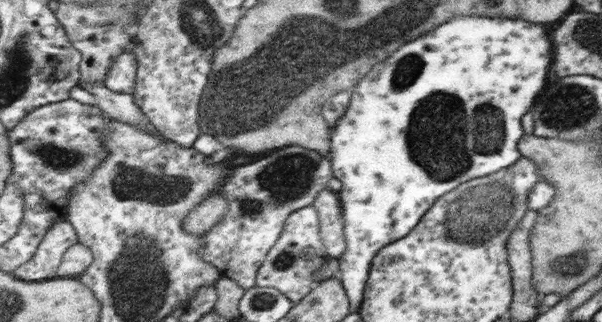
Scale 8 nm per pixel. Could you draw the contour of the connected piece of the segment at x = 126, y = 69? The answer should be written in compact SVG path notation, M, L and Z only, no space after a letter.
M132 46L116 59L115 66L111 68L111 74L105 81L106 85L113 91L135 95L138 84L138 70L139 57L137 57Z

